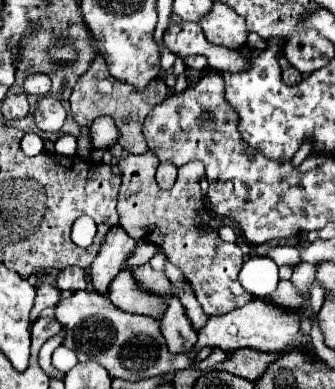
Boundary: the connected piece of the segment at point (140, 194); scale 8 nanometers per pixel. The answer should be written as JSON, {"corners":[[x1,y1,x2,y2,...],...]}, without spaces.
{"corners":[[152,151,118,159,118,169,122,177,118,195,120,225,132,239,144,239,162,247,168,261,184,271,206,315,226,313,236,307,242,307,248,301,248,293,238,283,238,271,244,263,240,247,224,243,214,229,204,229,198,225,200,211,206,209,200,191,200,177,204,177,206,173,204,165,198,161,182,165,178,169,178,179,172,189,158,187,154,179,156,167,158,157]]}

